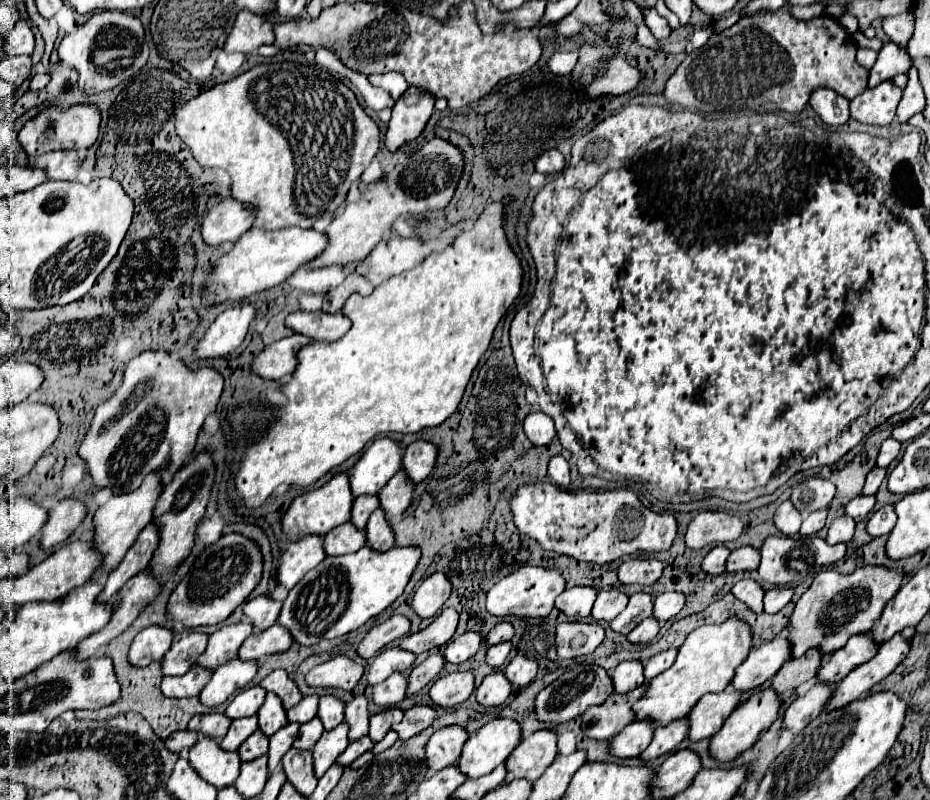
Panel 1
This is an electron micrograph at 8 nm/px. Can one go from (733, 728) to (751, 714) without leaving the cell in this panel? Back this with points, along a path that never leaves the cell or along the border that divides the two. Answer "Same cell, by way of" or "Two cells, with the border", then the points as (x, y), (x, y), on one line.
Same cell, by way of (742, 723)

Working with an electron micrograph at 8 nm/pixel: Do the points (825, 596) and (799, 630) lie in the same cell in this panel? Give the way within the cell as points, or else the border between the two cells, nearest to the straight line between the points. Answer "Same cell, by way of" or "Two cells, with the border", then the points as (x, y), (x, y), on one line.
Same cell, by way of (811, 614)

